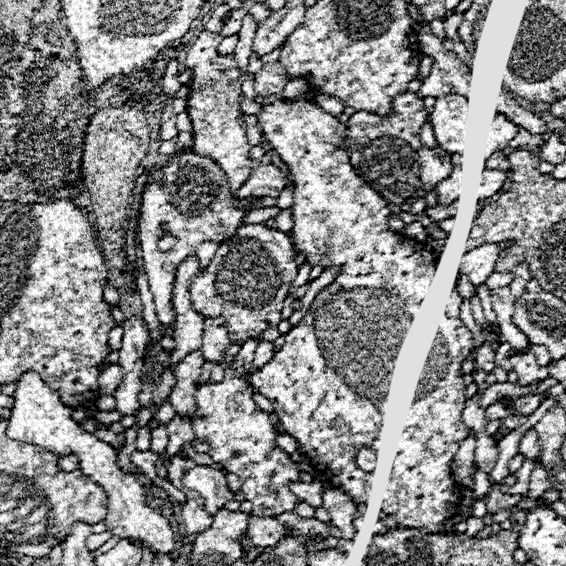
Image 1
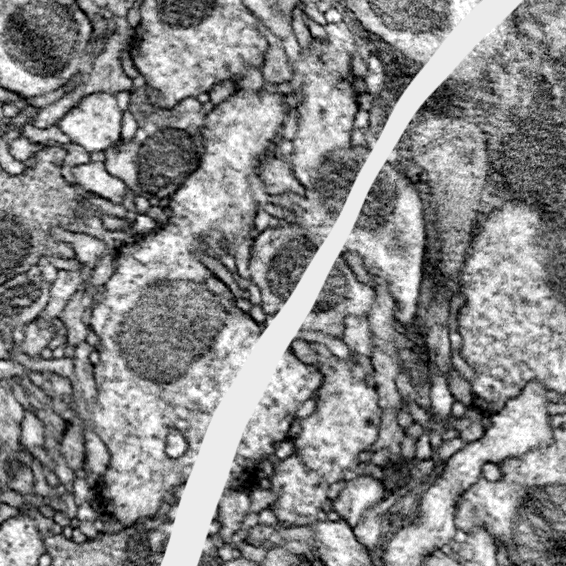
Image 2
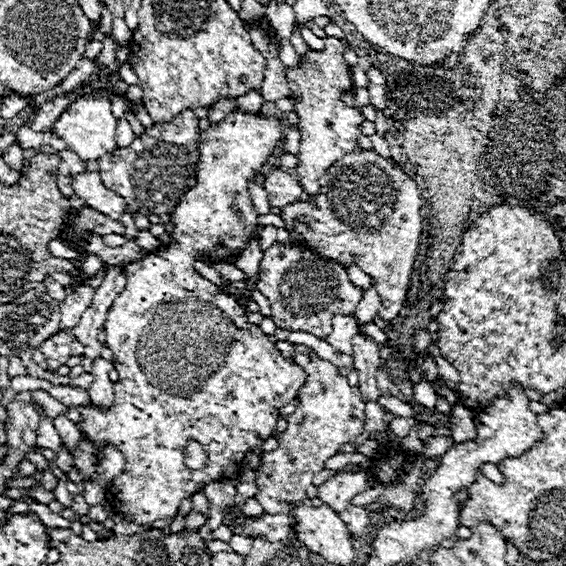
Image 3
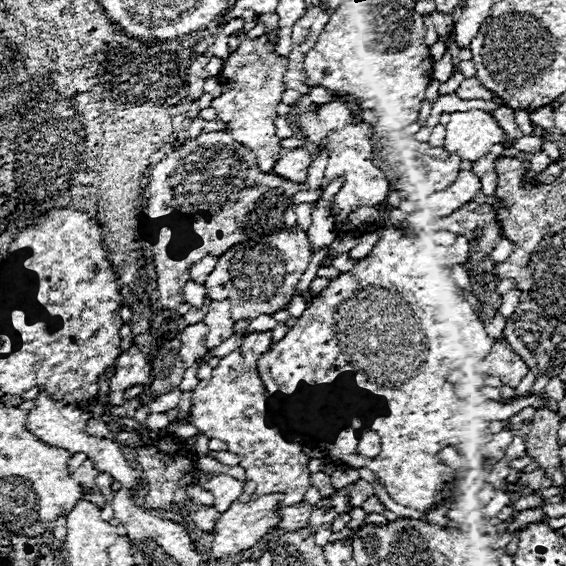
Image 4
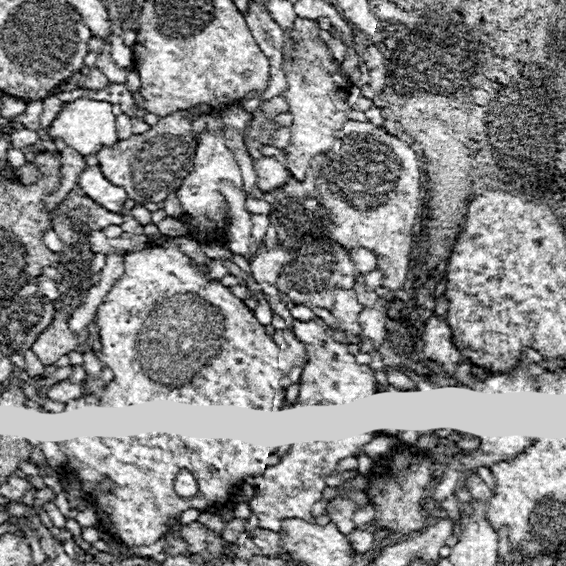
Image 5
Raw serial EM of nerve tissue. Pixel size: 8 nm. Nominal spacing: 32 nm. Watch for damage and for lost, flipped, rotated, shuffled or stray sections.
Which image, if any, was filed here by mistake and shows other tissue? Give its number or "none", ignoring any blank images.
none

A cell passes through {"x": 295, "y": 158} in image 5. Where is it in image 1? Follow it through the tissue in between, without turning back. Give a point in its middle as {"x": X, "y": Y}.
{"x": 218, "y": 129}

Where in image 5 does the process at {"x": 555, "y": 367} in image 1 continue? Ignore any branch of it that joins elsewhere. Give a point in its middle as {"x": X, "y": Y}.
{"x": 3, "y": 370}

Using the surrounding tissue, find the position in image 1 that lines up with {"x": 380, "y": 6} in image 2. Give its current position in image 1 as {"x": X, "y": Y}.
{"x": 167, "y": 12}

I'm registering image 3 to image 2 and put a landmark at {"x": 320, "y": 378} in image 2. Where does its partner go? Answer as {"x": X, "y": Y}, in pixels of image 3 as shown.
{"x": 304, "y": 378}

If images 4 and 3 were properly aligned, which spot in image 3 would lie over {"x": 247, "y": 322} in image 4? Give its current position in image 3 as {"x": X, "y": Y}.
{"x": 314, "y": 335}

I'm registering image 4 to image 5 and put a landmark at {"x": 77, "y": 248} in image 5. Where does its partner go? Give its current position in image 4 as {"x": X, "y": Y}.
{"x": 480, "y": 257}

